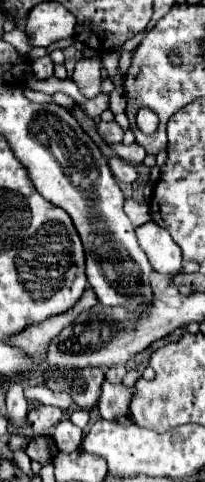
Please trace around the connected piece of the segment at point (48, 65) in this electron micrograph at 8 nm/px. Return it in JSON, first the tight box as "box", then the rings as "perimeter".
{"box":[33,55,53,79],"perimeter":[[[49,55],[33,61],[33,73],[37,79],[47,79],[53,75],[53,61],[49,59]]]}

